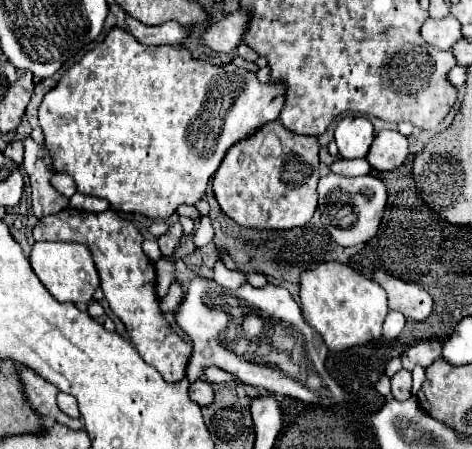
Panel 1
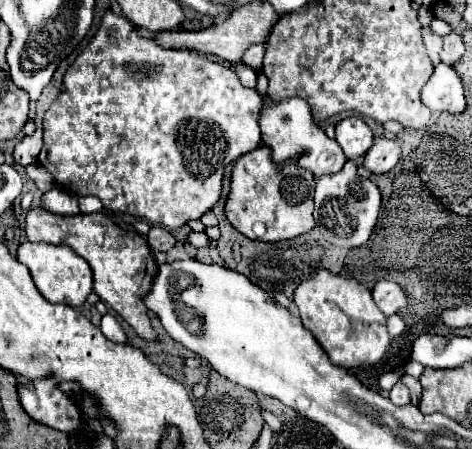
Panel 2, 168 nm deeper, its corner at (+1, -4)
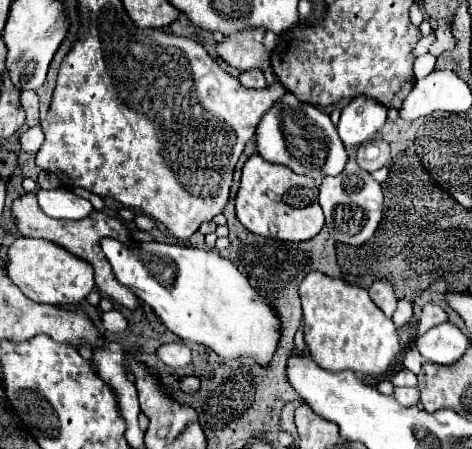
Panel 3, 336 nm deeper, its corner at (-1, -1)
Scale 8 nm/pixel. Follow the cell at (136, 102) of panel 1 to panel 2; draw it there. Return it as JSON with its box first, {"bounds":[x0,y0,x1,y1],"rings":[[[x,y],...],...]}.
{"bounds":[38,9,262,229],"rings":[[[110,9],[104,11],[102,21],[100,21],[100,29],[92,37],[92,41],[82,49],[82,53],[76,57],[76,61],[68,67],[64,79],[66,79],[66,83],[64,83],[58,99],[52,103],[52,107],[44,115],[44,147],[38,155],[38,163],[54,177],[58,187],[62,187],[66,191],[72,191],[78,197],[94,195],[104,203],[104,207],[108,211],[130,213],[130,215],[146,219],[154,225],[164,225],[164,227],[170,227],[170,229],[178,229],[192,219],[200,219],[206,211],[210,211],[214,207],[214,203],[218,201],[218,195],[222,191],[224,167],[260,145],[258,111],[260,111],[262,99],[260,99],[256,89],[244,87],[240,83],[238,75],[230,67],[214,63],[214,61],[198,55],[196,51],[158,47],[156,39],[138,35],[138,29],[128,19],[116,15]]]}

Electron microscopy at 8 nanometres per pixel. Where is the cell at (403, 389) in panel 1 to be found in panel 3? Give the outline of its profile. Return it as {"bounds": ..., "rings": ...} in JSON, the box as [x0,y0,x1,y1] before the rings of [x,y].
{"bounds":[394,388,420,406],"rings":[[[394,388],[394,398],[402,404],[402,406],[414,406],[420,398],[418,388]]]}

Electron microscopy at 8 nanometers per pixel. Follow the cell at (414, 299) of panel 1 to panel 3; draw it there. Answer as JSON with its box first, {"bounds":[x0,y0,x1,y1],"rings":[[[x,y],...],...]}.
{"bounds":[370,280,396,318],"rings":[[[376,280],[370,288],[370,298],[372,302],[390,318],[396,310],[396,296],[394,296],[394,288],[388,280]]]}

